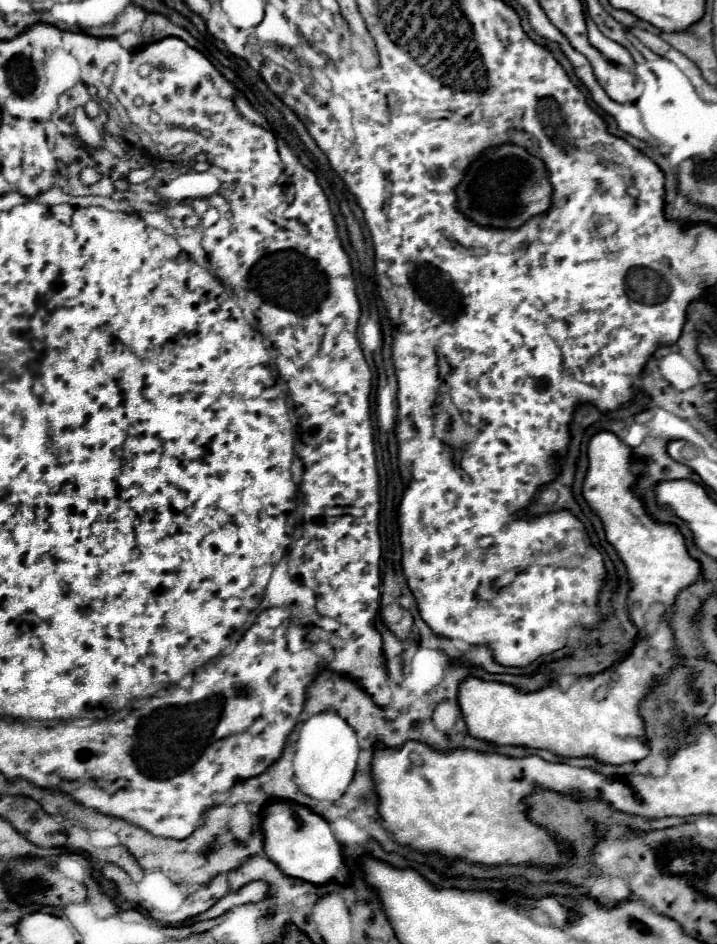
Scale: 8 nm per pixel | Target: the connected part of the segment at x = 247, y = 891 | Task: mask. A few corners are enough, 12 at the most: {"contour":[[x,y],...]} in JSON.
{"contour":[[250,882],[220,898],[188,924],[212,920],[234,906],[266,898],[266,882]]}

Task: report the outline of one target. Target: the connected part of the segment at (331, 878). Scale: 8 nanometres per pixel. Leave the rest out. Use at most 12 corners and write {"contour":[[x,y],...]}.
{"contour":[[292,802],[262,812],[266,856],[286,876],[350,884],[322,816]]}

